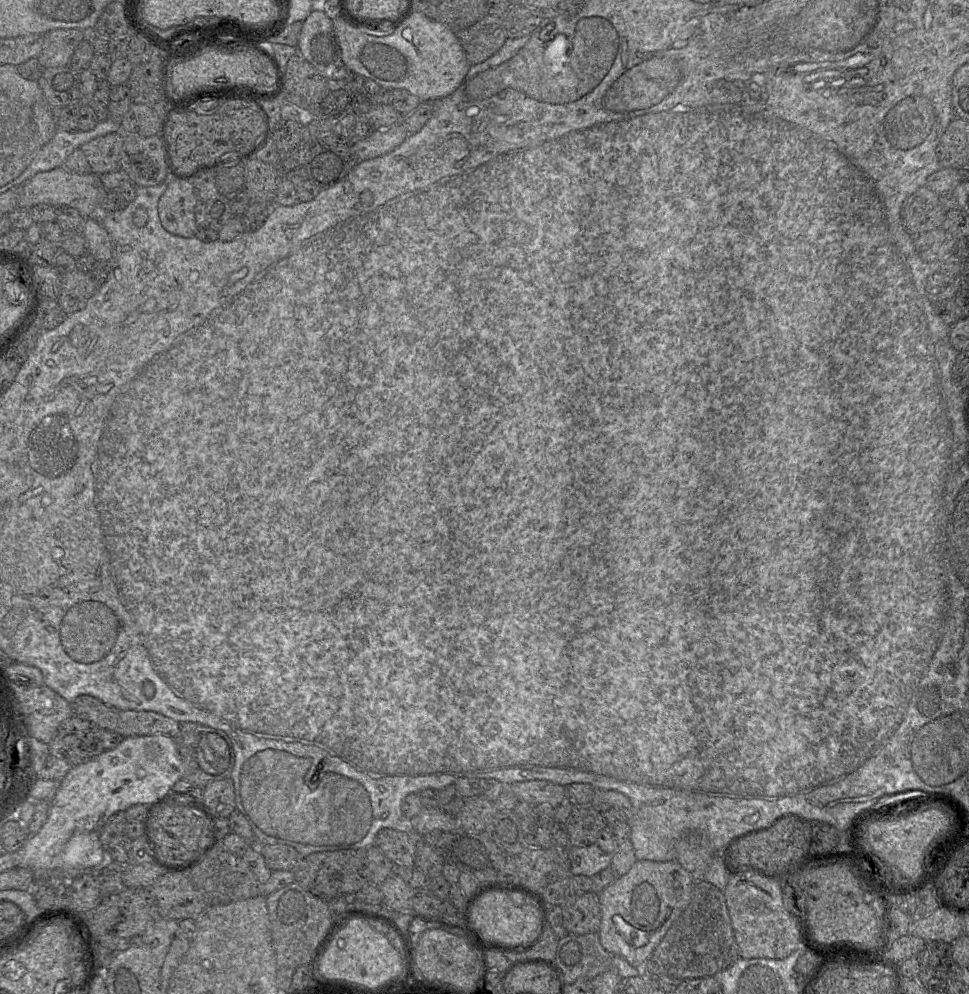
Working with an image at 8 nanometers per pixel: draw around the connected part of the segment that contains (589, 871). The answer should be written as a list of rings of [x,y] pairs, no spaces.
[[[596,844],[587,847],[572,846],[567,851],[571,876],[593,877],[611,866],[612,854],[605,853]]]

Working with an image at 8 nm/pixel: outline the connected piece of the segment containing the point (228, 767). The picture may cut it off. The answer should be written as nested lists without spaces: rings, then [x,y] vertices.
[[[180,723],[180,732],[174,738],[183,761],[183,777],[193,785],[206,787],[208,784],[231,777],[235,765],[235,752],[230,737],[198,723]]]

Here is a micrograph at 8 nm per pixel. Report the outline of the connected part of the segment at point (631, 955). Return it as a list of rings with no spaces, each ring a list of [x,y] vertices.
[[[637,860],[626,875],[618,877],[599,893],[601,924],[597,933],[602,946],[610,954],[623,957],[632,967],[642,969],[672,924],[690,904],[695,884],[693,875],[676,860]]]

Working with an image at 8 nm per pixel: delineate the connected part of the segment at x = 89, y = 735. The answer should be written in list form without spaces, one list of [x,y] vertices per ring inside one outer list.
[[[72,715],[60,724],[48,743],[49,752],[72,766],[87,762],[105,751],[103,731],[94,723]]]

